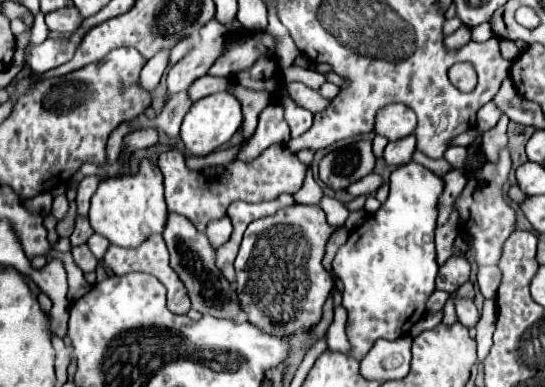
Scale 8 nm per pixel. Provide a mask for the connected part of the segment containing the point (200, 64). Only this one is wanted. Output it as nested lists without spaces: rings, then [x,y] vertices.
[[[212,19],[200,29],[200,37],[194,49],[168,69],[166,73],[168,93],[172,95],[186,91],[198,77],[204,77],[208,69],[214,65],[214,59],[222,55],[222,47],[224,47],[224,25]]]

